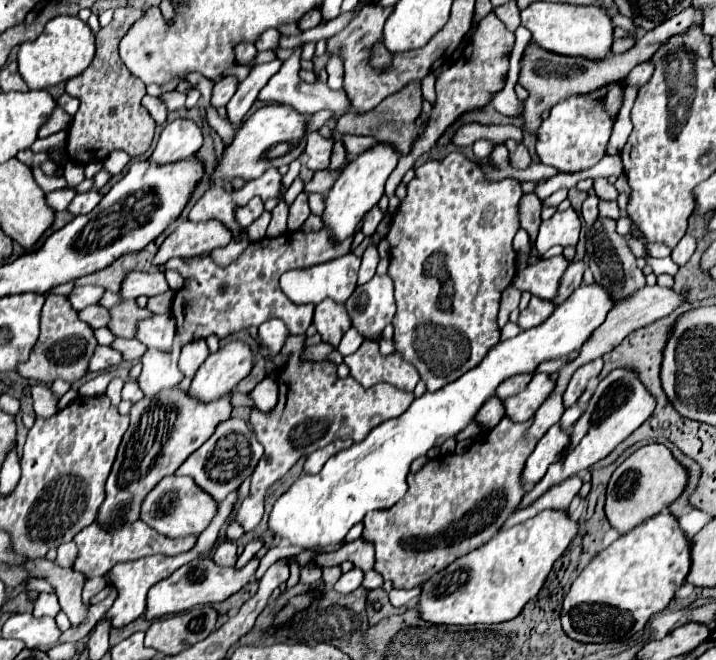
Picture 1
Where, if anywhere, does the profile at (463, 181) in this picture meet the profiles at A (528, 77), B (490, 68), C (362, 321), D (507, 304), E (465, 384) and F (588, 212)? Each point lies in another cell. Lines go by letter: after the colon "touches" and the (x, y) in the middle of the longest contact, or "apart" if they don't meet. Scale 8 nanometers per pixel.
A: apart
B: touches (397, 208)
C: touches (393, 296)
D: touches (499, 306)
E: touches (466, 371)
F: apart

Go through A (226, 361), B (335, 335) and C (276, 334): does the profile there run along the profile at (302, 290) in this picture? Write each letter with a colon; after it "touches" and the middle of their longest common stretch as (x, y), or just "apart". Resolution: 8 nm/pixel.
A: apart
B: touches (332, 300)
C: apart

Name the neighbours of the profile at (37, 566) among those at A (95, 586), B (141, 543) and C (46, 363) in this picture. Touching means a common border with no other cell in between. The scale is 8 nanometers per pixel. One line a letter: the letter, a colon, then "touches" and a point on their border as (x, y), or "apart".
A: touches (81, 594)
B: touches (80, 572)
C: apart

